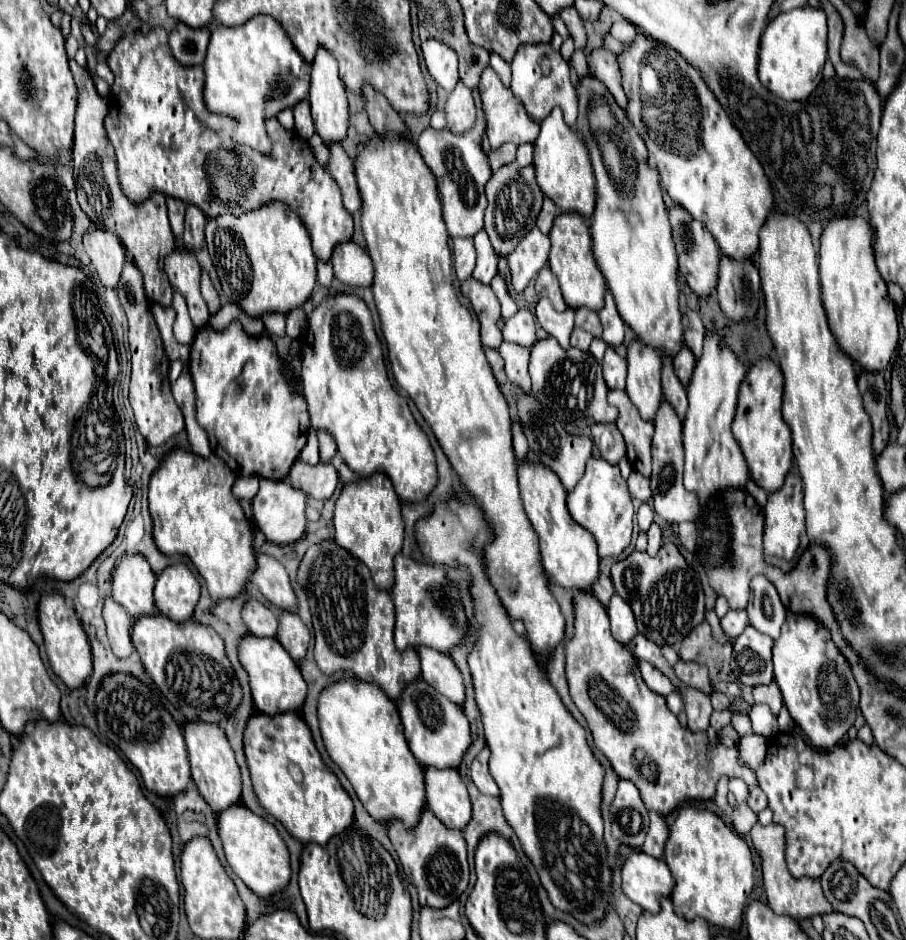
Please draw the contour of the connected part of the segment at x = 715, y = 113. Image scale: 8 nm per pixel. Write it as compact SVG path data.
M639 33L637 39L625 47L619 67L623 75L623 89L629 99L627 117L643 137L649 149L649 165L657 169L661 185L669 197L711 231L723 255L731 259L753 257L759 249L759 229L773 209L773 191L761 163L757 163L757 157L753 151L749 151L741 133L737 127L733 127L731 119L709 91L699 71L695 71L695 67L689 65L677 51L643 33Z

